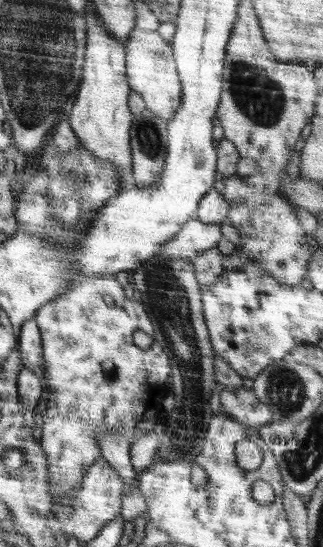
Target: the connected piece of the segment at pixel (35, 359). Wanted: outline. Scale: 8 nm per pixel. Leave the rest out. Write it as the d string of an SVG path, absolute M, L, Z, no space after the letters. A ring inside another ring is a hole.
M35 319L25 321L17 337L24 368L43 375L42 336Z

